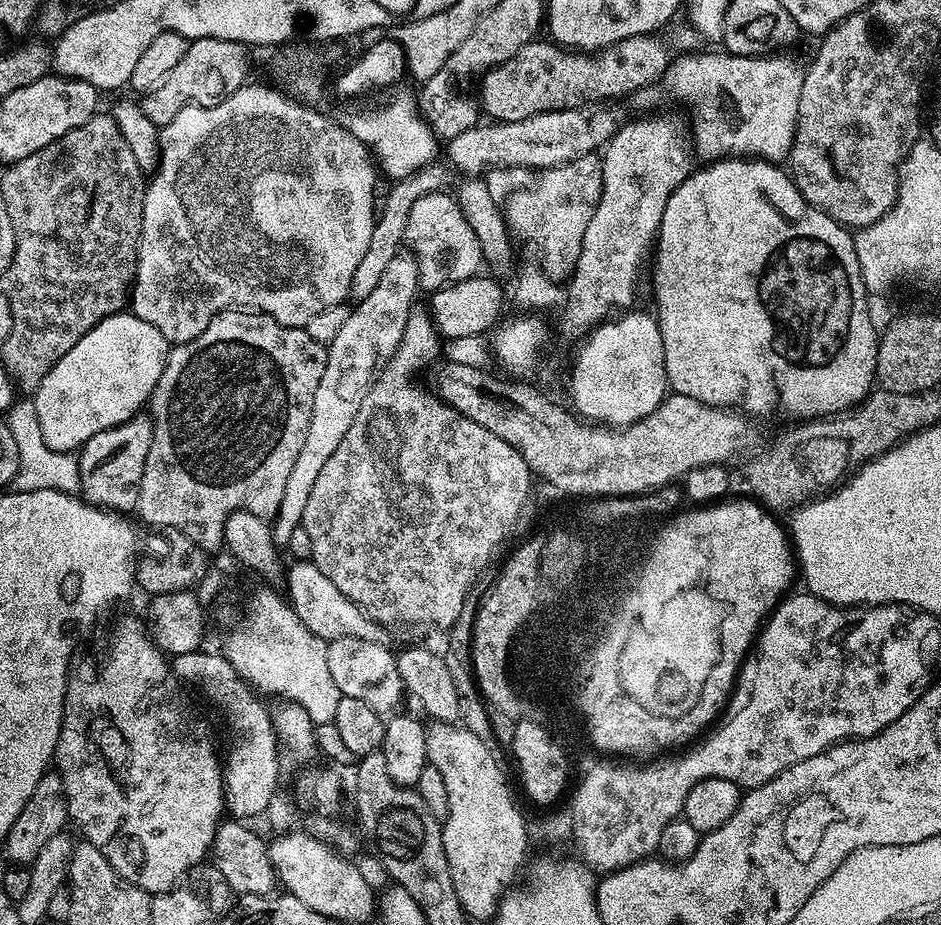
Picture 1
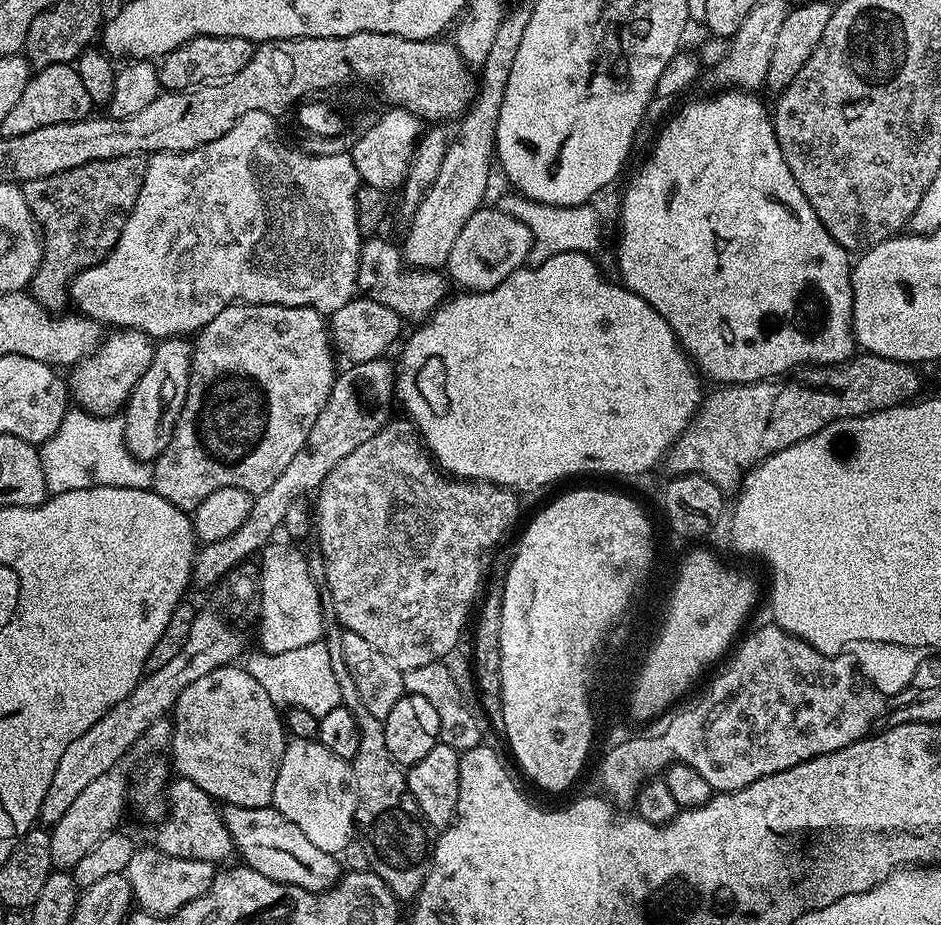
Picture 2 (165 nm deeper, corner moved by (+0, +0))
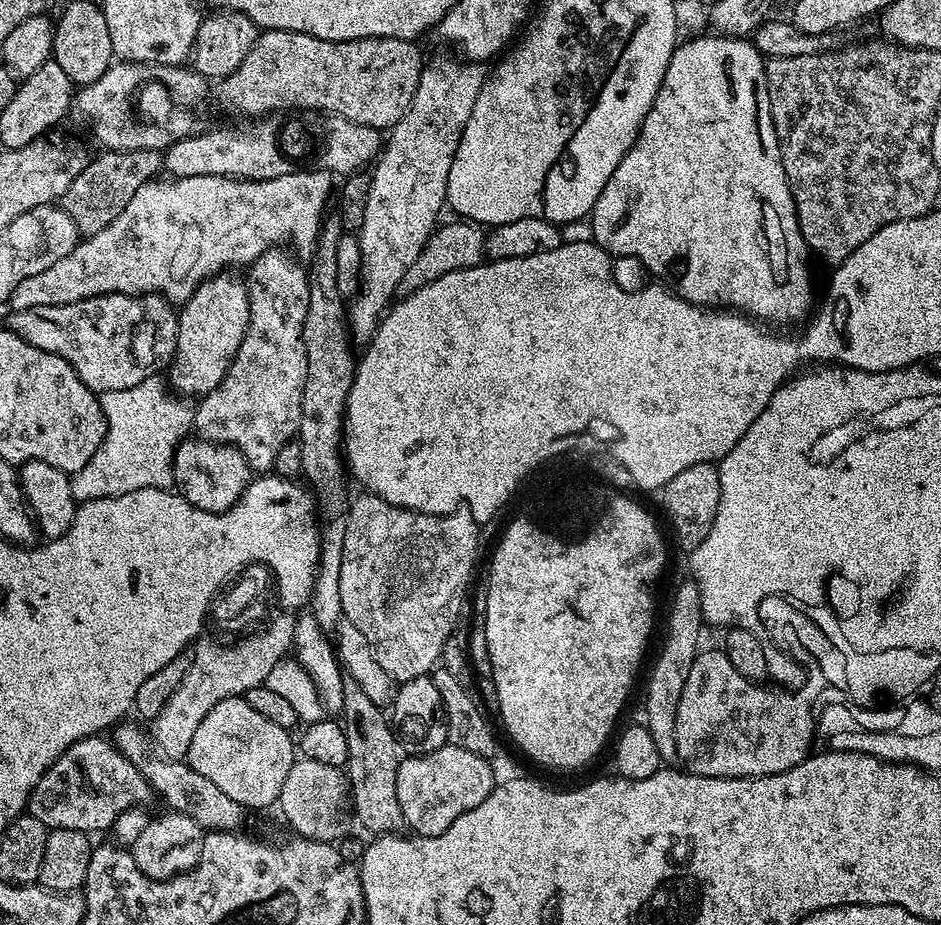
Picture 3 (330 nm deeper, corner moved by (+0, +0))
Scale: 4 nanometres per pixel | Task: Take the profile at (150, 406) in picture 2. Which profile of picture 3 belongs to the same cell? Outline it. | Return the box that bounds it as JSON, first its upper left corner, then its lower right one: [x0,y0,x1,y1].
[166,274,250,398]

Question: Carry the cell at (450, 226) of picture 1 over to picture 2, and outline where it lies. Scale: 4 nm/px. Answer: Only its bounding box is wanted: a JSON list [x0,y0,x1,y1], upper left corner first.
[446,206,532,292]

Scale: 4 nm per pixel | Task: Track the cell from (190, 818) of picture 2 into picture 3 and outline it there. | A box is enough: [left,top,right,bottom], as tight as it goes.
[27,734,154,834]

